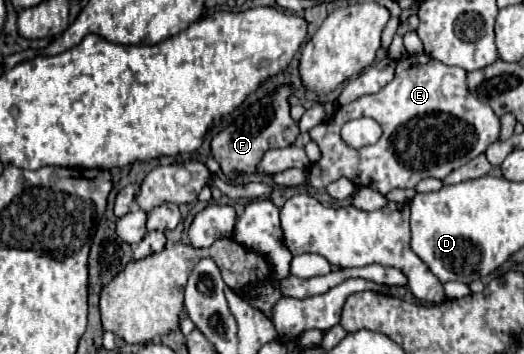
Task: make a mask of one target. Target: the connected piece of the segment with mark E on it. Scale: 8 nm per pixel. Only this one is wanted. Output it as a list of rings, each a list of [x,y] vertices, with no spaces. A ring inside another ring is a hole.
[[[429,54],[405,56],[397,62],[395,78],[381,92],[363,96],[341,106],[335,118],[315,126],[309,134],[321,148],[321,160],[309,168],[309,184],[325,188],[337,178],[349,178],[357,186],[367,186],[379,194],[393,188],[415,188],[423,178],[445,178],[455,168],[467,164],[499,140],[501,120],[491,106],[479,102],[467,90],[467,72],[445,66]],[[369,116],[383,128],[377,144],[351,148],[341,138],[341,128],[351,118]]]

